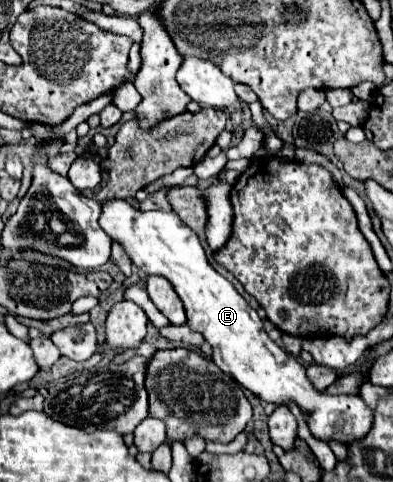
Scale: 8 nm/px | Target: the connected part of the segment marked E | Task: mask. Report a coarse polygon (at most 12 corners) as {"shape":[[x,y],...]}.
{"shape":[[103,205],[99,225],[171,281],[213,363],[257,399],[295,403],[311,435],[373,427],[263,329],[173,211]]}

